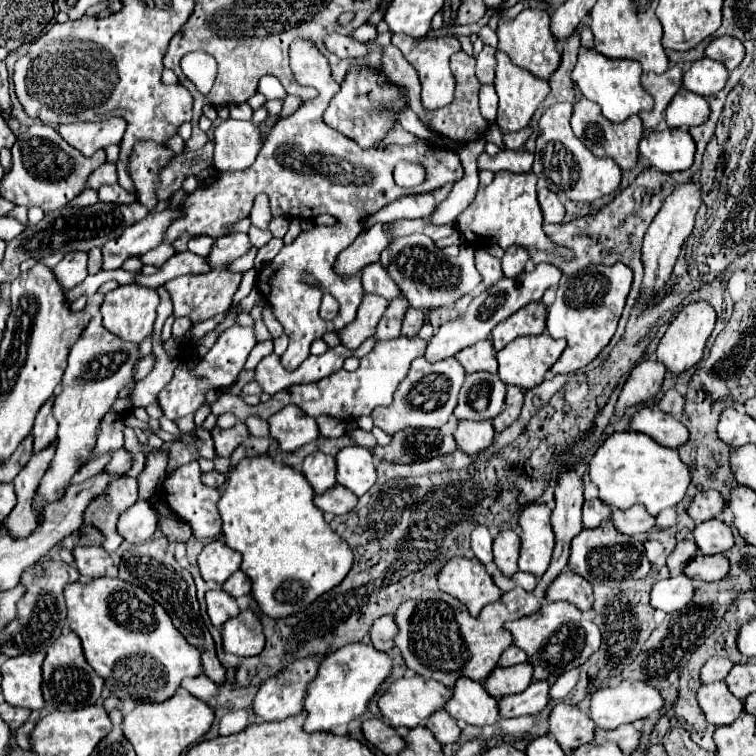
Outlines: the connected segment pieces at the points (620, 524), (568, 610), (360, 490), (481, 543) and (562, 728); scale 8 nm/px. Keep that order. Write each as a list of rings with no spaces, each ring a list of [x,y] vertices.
[[[634,505],[630,509],[614,509],[610,521],[614,523],[614,527],[618,527],[618,531],[626,533],[626,535],[634,535],[634,533],[648,533],[654,529],[654,517],[646,513],[646,507],[642,505]]]
[[[542,603],[540,611],[534,615],[526,615],[522,619],[510,621],[504,625],[506,631],[512,633],[514,645],[526,651],[528,663],[534,669],[534,681],[556,681],[564,671],[580,667],[594,651],[600,647],[600,631],[598,627],[582,615],[572,603]]]
[[[346,447],[336,455],[338,483],[362,497],[376,483],[376,469],[366,447]]]
[[[476,527],[472,531],[472,551],[484,563],[492,563],[492,535],[486,527]]]
[[[558,703],[550,713],[550,735],[566,753],[576,749],[578,745],[592,743],[594,729],[596,725],[590,715],[582,713],[574,705]]]

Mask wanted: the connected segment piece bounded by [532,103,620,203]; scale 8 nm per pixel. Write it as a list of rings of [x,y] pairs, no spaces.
[[[554,103],[550,105],[538,121],[540,133],[534,149],[534,173],[550,191],[554,191],[562,199],[570,201],[594,201],[602,195],[610,195],[620,185],[620,167],[614,165],[612,159],[600,159],[590,149],[584,147],[582,141],[570,129],[572,103]]]

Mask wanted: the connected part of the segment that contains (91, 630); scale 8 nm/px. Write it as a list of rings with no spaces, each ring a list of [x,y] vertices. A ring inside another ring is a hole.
[[[98,577],[90,583],[68,583],[64,589],[64,599],[68,605],[68,625],[80,637],[86,661],[94,667],[94,671],[106,681],[106,687],[118,699],[134,699],[134,701],[166,701],[180,687],[184,677],[196,677],[202,673],[200,669],[200,651],[192,647],[172,625],[168,613],[140,587],[126,583],[122,579]]]

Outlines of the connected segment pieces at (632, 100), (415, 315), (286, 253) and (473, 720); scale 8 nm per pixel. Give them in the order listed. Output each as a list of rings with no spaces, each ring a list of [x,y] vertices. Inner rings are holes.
[[[580,47],[578,63],[572,69],[570,79],[586,99],[592,99],[594,103],[598,103],[602,107],[602,115],[606,119],[620,123],[620,121],[628,119],[630,115],[640,113],[640,111],[650,111],[650,107],[652,107],[652,97],[646,95],[646,91],[642,89],[640,75],[642,75],[642,67],[638,65],[638,61],[610,59],[602,53],[598,53],[596,49]]]
[[[408,307],[406,315],[404,315],[404,321],[402,321],[402,333],[404,335],[418,335],[418,329],[424,323],[424,313],[426,311],[422,311],[422,309]]]
[[[296,39],[290,47],[290,67],[298,83],[316,87],[320,91],[318,97],[302,103],[296,113],[282,117],[274,125],[268,141],[264,143],[252,167],[238,171],[238,173],[218,173],[218,177],[210,185],[198,187],[192,195],[186,195],[182,189],[176,191],[172,195],[170,207],[184,203],[186,217],[174,221],[168,227],[168,235],[164,243],[172,243],[184,231],[192,235],[208,235],[212,239],[226,235],[226,225],[246,219],[250,215],[254,197],[258,193],[266,193],[270,197],[272,215],[276,217],[282,217],[282,215],[284,217],[300,217],[300,215],[314,217],[320,213],[334,215],[338,219],[338,225],[334,227],[316,225],[316,227],[302,231],[288,247],[284,247],[264,267],[264,271],[258,273],[256,287],[262,293],[262,297],[270,303],[276,319],[282,323],[284,333],[288,335],[288,349],[282,355],[282,365],[288,371],[294,371],[308,357],[312,341],[320,339],[328,331],[340,331],[342,327],[346,327],[348,323],[356,319],[356,309],[364,297],[360,275],[356,273],[350,279],[338,277],[334,273],[334,261],[338,257],[338,251],[344,251],[362,233],[360,221],[402,195],[430,193],[430,191],[444,187],[446,183],[456,183],[462,179],[464,171],[462,171],[462,165],[456,153],[432,149],[424,141],[416,145],[406,145],[406,147],[388,145],[384,149],[360,149],[352,139],[330,129],[322,119],[322,111],[328,107],[330,99],[340,91],[340,85],[330,75],[326,57],[316,47],[312,47],[308,41]],[[400,159],[418,163],[426,169],[426,179],[422,185],[404,189],[394,183],[392,171]],[[304,273],[312,273],[322,283],[322,287],[336,297],[336,301],[340,303],[340,311],[336,319],[324,321],[318,315],[322,291],[316,287],[304,285],[300,281]]]
[[[458,679],[452,697],[444,707],[456,721],[484,727],[500,721],[498,703],[486,693],[482,683],[472,679]]]

